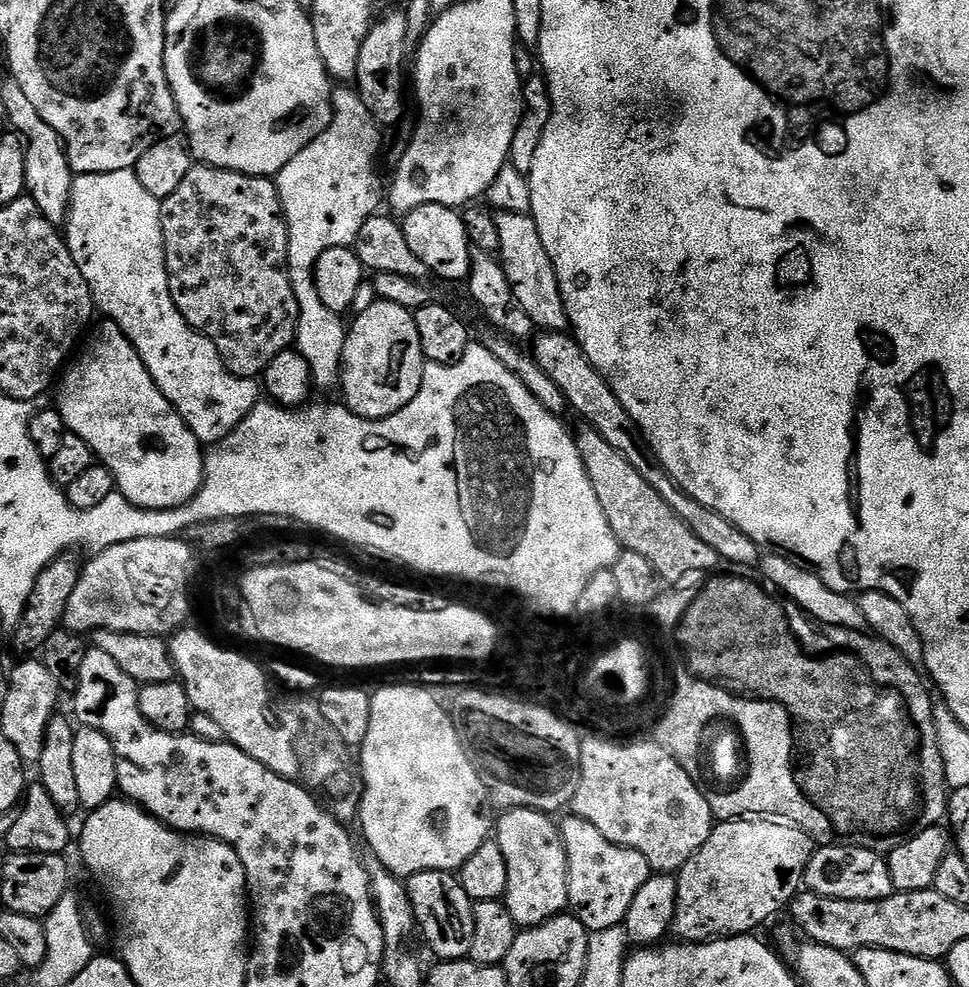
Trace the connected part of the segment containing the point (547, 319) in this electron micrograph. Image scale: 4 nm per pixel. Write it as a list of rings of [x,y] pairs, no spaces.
[[[498,212],[495,217],[500,246],[498,258],[507,281],[511,284],[515,300],[526,311],[526,314],[529,314],[533,327],[541,331],[567,331],[570,325],[562,302],[557,274],[545,246],[542,245],[537,224],[528,214]]]

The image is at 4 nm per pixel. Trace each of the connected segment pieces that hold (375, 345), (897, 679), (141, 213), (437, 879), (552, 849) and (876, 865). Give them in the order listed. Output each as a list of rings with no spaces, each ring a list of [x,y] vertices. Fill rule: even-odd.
[[[376,299],[368,310],[355,317],[348,328],[348,337],[344,347],[344,370],[340,374],[343,403],[355,416],[363,420],[385,420],[387,416],[398,414],[402,406],[406,406],[418,394],[422,386],[425,358],[422,342],[418,338],[418,326],[415,315],[402,306],[394,306],[394,302]]]
[[[826,624],[826,638],[820,638],[820,653],[849,652],[859,653],[868,660],[869,667],[876,672],[877,680],[884,681],[885,684],[896,685],[901,692],[908,697],[908,704],[911,704],[912,713],[915,713],[916,720],[919,721],[920,728],[924,732],[924,745],[920,748],[920,773],[918,775],[918,788],[922,793],[922,810],[920,824],[926,828],[935,828],[945,819],[948,810],[948,797],[950,787],[947,782],[946,766],[943,765],[942,752],[939,750],[938,734],[935,732],[935,707],[934,699],[928,693],[929,685],[922,675],[921,669],[917,665],[911,664],[892,645],[869,634],[867,631],[855,632],[842,626],[830,626]]]
[[[133,169],[104,173],[79,173],[71,186],[68,217],[66,217],[64,223],[64,236],[68,242],[68,249],[74,258],[74,262],[78,262],[78,270],[82,270],[82,278],[86,278],[86,286],[90,286],[92,303],[98,309],[99,315],[101,312],[101,317],[114,321],[114,323],[124,331],[126,338],[134,346],[134,350],[138,350],[138,354],[142,358],[146,370],[154,378],[158,390],[162,390],[164,397],[172,403],[174,410],[184,419],[189,430],[199,438],[201,445],[216,446],[219,445],[222,438],[229,436],[229,434],[241,424],[246,418],[246,414],[250,414],[250,410],[254,410],[256,404],[261,403],[262,388],[251,376],[235,376],[222,362],[222,358],[218,354],[214,342],[210,342],[210,338],[206,338],[201,332],[195,332],[186,322],[186,318],[182,318],[178,306],[174,306],[174,298],[170,294],[170,278],[166,270],[166,254],[164,253],[164,239],[162,238],[161,206],[162,202],[154,198],[154,196],[142,186],[142,182],[138,181]]]
[[[426,870],[407,877],[408,898],[419,935],[424,935],[428,948],[437,961],[463,960],[471,953],[474,942],[474,901],[460,885],[459,875]]]
[[[510,808],[494,824],[494,839],[506,857],[508,885],[502,902],[510,910],[517,929],[533,928],[561,915],[569,907],[568,859],[557,821],[533,808]]]
[[[833,843],[831,846],[820,846],[815,849],[806,866],[803,887],[810,892],[817,892],[831,900],[880,900],[894,892],[887,859],[879,851],[871,852],[868,848],[847,848],[844,844]]]

